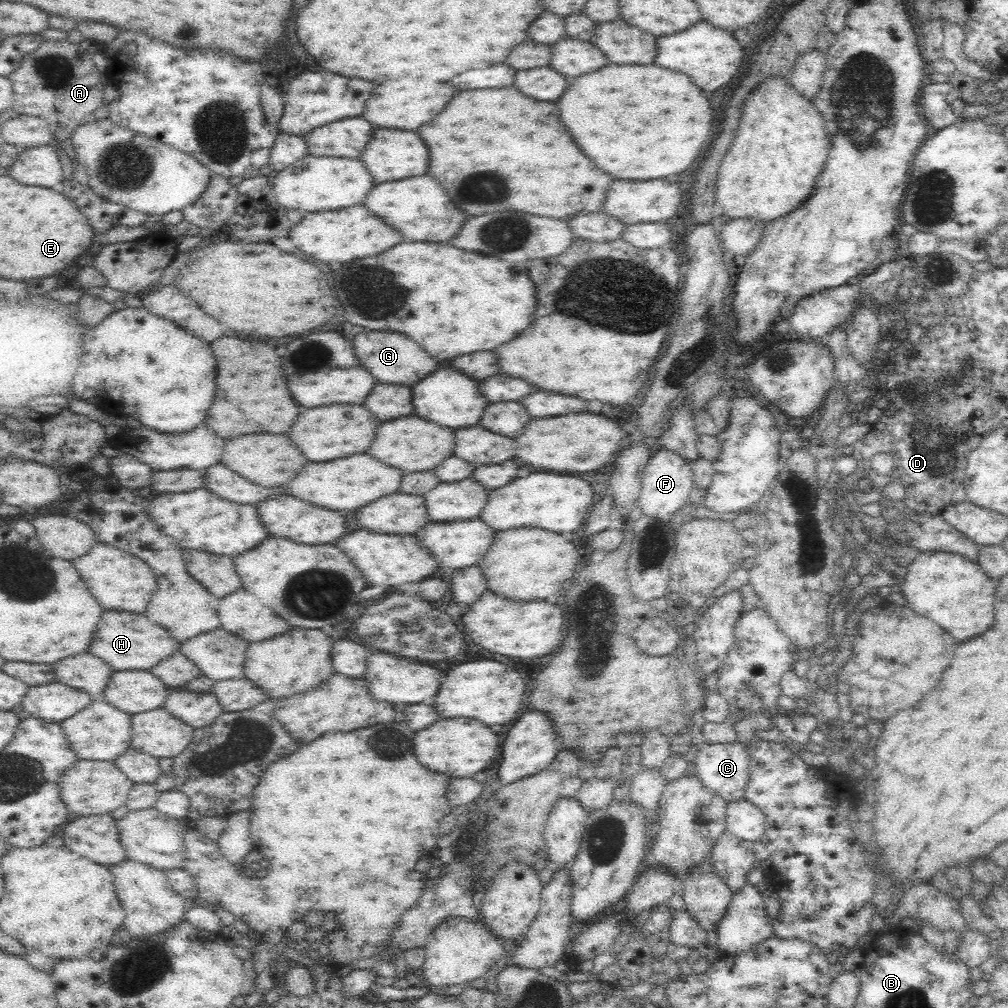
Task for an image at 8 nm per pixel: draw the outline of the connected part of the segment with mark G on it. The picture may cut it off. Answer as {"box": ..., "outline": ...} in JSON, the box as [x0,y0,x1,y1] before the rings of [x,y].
{"box":[354,332,438,386],"outline":[[[368,332],[354,336],[354,354],[358,362],[382,384],[412,386],[430,372],[436,372],[438,364],[412,340],[396,332]]]}

